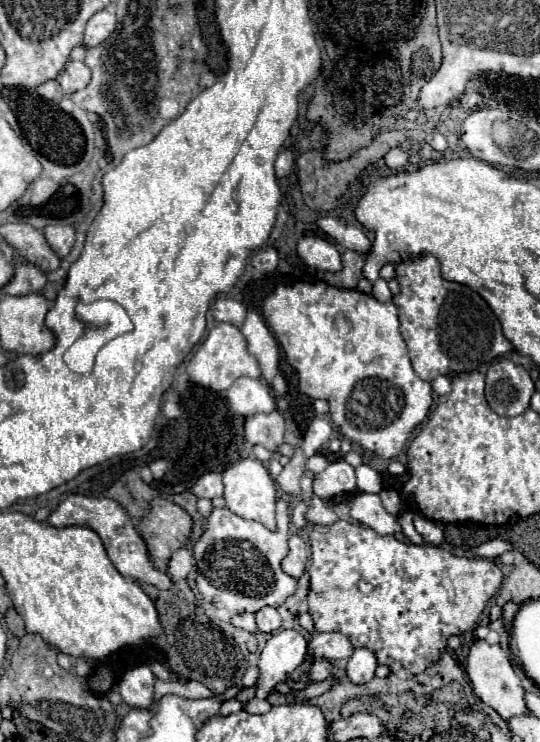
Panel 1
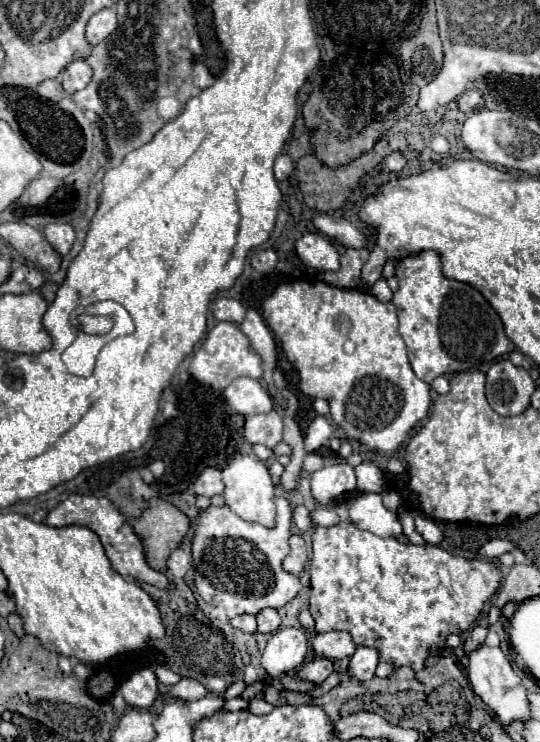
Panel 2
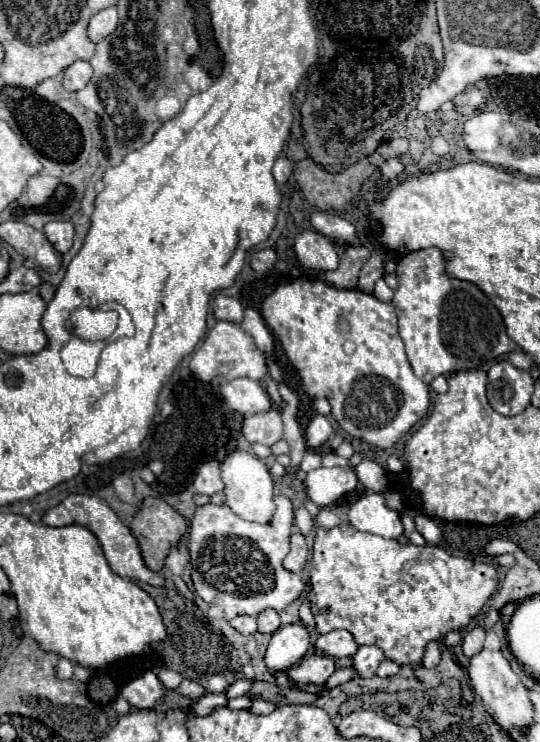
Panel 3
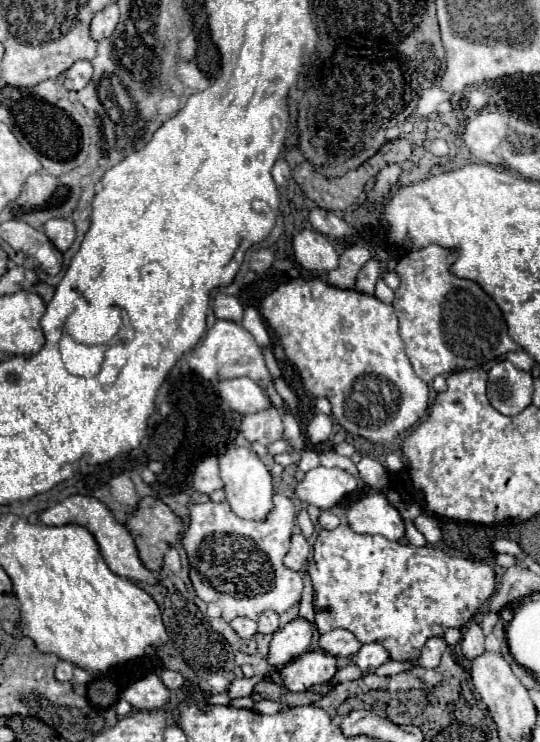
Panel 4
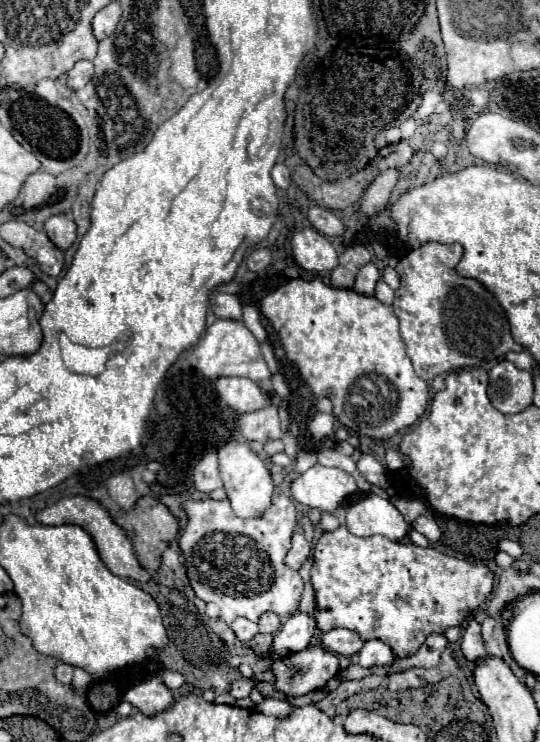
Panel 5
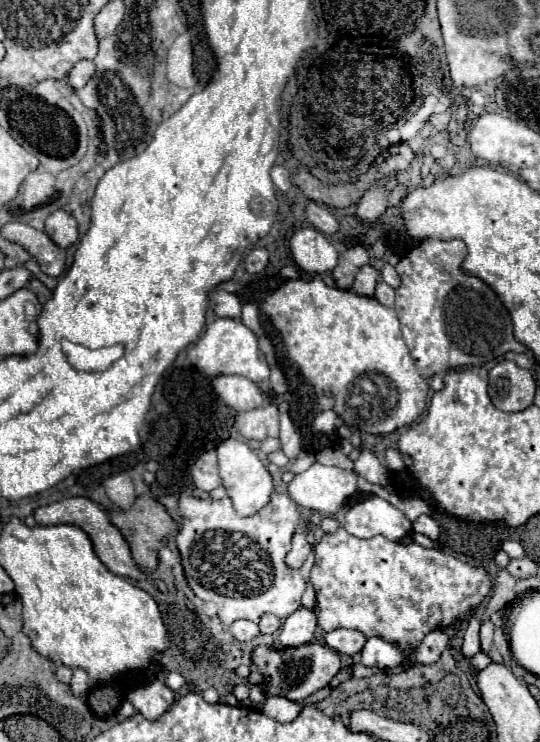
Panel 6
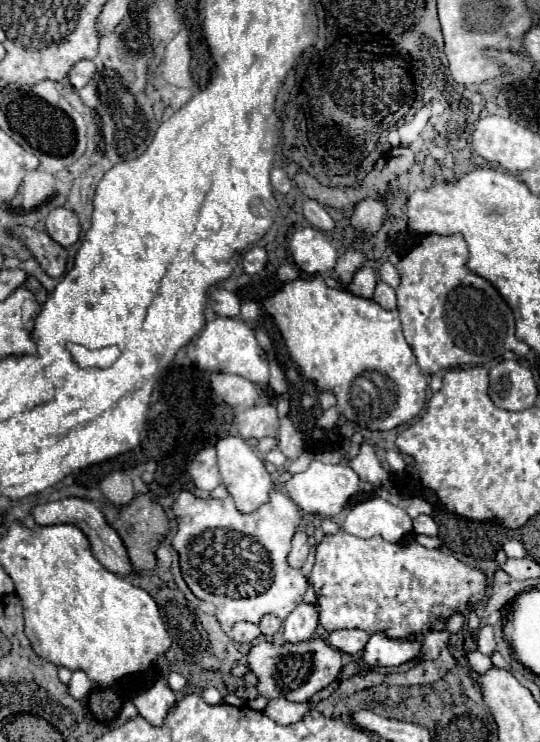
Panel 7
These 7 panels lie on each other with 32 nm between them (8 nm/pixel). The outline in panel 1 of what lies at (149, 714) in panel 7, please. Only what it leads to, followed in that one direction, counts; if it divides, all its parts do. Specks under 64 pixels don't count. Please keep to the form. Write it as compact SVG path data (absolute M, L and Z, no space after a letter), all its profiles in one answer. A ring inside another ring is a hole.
M138 664L124 672L118 682L122 702L130 708L148 708L152 704L154 674L148 664Z

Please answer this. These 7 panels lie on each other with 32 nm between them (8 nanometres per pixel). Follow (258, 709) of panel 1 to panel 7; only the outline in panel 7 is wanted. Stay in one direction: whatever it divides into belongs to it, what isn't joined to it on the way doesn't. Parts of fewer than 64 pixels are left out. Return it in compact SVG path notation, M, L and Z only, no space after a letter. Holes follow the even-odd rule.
M284 698L270 700L270 702L268 702L268 708L264 708L264 714L266 714L268 718L272 718L274 722L284 724L284 726L298 722L306 712L308 712L308 704L306 704L306 702L296 704L296 702L284 700Z

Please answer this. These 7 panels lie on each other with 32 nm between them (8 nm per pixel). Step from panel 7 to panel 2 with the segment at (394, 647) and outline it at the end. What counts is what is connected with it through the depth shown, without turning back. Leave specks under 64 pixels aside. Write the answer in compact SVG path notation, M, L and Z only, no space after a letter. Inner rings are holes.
M360 646L360 648L356 648L354 656L350 658L348 674L350 674L350 678L360 680L360 682L370 680L370 678L374 678L374 672L376 672L378 662L380 662L380 658L378 658L378 650Z

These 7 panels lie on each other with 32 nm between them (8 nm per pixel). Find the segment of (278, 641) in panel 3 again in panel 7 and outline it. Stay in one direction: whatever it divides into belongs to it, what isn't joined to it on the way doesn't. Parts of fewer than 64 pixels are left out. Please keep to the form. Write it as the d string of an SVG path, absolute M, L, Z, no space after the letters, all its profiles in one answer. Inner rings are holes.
M300 604L286 620L282 630L284 642L304 642L314 636L314 630L318 626L318 610L310 604Z

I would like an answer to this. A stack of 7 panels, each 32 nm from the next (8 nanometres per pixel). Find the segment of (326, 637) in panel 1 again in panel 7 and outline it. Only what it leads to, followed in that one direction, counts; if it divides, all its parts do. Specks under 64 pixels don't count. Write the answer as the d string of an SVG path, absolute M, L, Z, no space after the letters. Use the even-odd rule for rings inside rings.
M336 630L328 636L328 644L340 652L356 656L358 652L364 650L368 642L368 634L364 630Z

